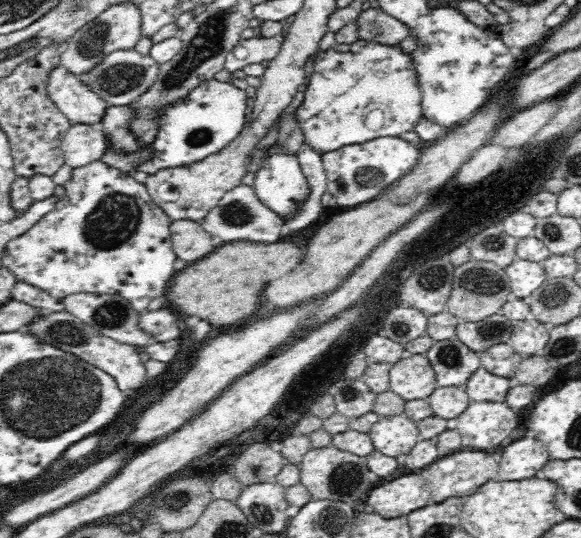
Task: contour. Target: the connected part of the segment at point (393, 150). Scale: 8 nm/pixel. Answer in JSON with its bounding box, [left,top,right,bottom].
[321,137,421,206]

